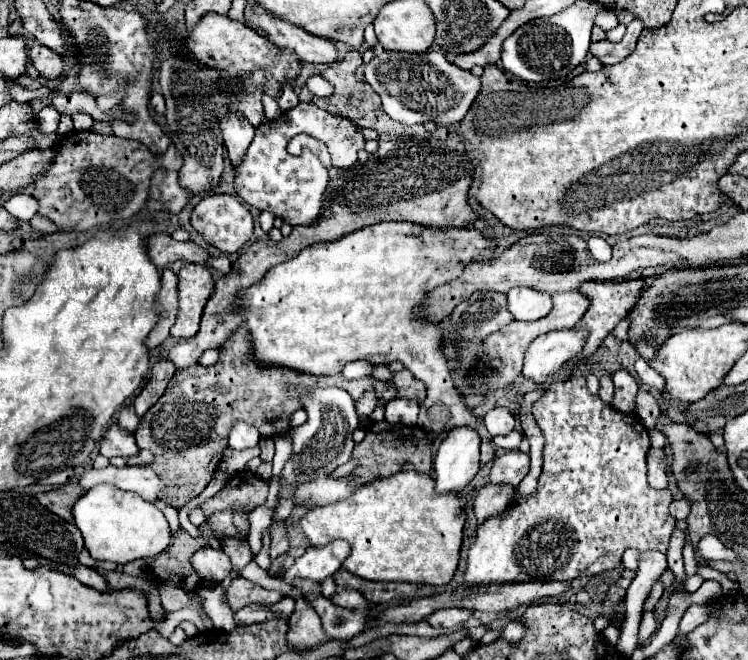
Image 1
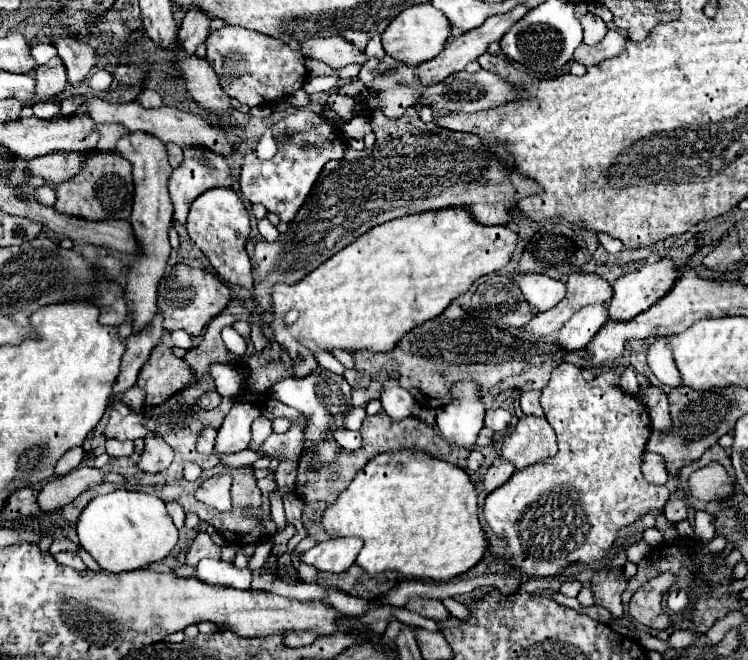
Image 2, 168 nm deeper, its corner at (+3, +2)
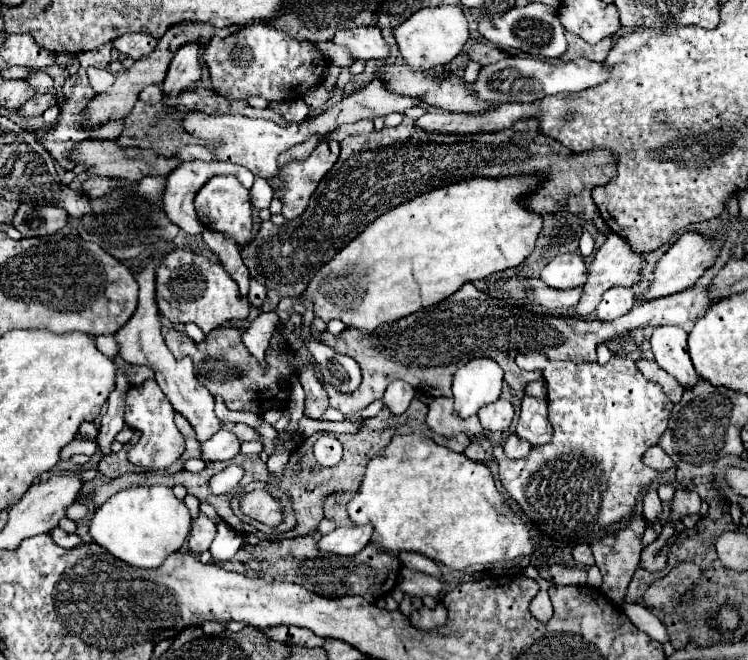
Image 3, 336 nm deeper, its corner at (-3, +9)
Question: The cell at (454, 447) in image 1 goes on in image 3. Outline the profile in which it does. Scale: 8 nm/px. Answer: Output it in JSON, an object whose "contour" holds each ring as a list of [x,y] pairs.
{"contour":[[[475,358],[461,366],[453,378],[455,414],[463,420],[475,416],[483,406],[499,398],[501,382],[503,370],[491,358]]]}

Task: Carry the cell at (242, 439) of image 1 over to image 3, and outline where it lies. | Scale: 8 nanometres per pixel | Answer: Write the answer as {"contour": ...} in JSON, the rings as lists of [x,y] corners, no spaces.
{"contour":[[[221,428],[217,434],[213,434],[207,442],[201,444],[201,450],[203,450],[203,460],[211,460],[211,462],[217,462],[217,460],[231,460],[239,454],[241,450],[241,440],[227,428]]]}

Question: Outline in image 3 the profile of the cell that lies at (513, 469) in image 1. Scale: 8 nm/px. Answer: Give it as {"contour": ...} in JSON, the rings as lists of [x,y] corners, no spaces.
{"contour":[[[525,396],[515,434],[527,440],[531,446],[547,444],[553,436],[553,428],[547,418],[547,402],[541,398]]]}

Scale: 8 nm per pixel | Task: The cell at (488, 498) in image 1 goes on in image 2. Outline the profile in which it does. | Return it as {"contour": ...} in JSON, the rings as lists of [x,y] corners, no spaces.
{"contour":[[[497,457],[497,459],[493,461],[493,465],[489,467],[487,475],[485,475],[485,481],[483,481],[485,491],[491,493],[491,491],[497,489],[499,485],[503,485],[503,481],[507,481],[513,473],[515,473],[515,467],[511,465],[511,461],[503,461],[503,459]]]}

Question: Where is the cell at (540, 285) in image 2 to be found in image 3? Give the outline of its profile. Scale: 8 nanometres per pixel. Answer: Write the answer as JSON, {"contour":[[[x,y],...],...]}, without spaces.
{"contour":[[[561,254],[553,258],[539,274],[539,278],[557,290],[571,290],[585,284],[587,270],[585,262],[577,254]]]}

